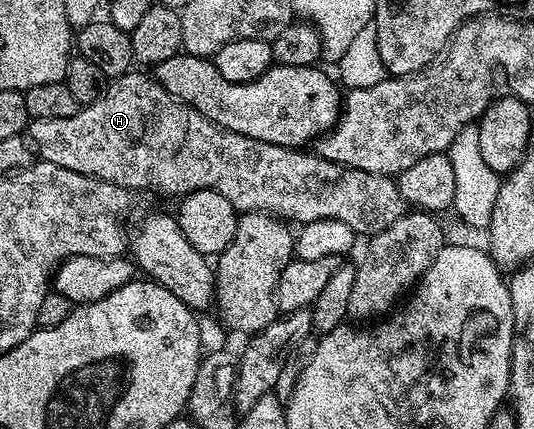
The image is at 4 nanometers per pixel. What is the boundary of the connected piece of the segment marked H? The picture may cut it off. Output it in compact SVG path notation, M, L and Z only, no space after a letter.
M132 69L108 82L103 98L86 104L71 117L31 119L29 142L34 154L44 163L61 165L61 169L73 169L73 173L85 173L109 181L132 193L160 191L163 195L182 197L192 191L216 191L239 213L261 211L284 221L296 219L299 225L336 219L349 225L349 229L359 237L370 237L389 229L393 221L405 214L399 184L392 176L365 173L361 169L343 167L322 159L317 153L306 155L303 149L273 145L226 131L197 113L197 109L176 99L172 92L164 91L158 79L147 75Z

